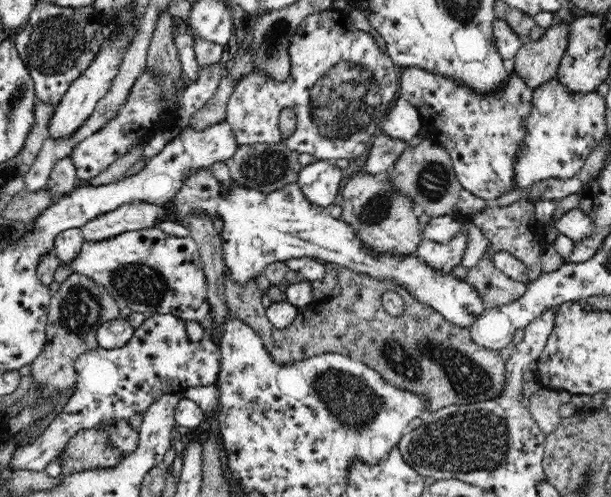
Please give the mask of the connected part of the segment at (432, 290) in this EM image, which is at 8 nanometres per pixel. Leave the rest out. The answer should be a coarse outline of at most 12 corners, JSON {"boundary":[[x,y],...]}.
{"boundary":[[184,177],[167,218],[223,221],[239,283],[310,258],[396,284],[471,329],[479,291],[416,254],[375,253],[297,182],[262,193]]}

